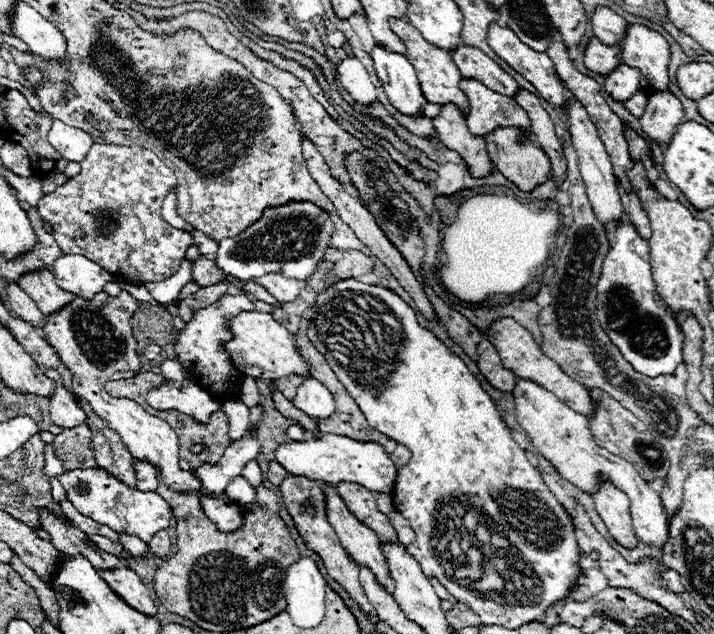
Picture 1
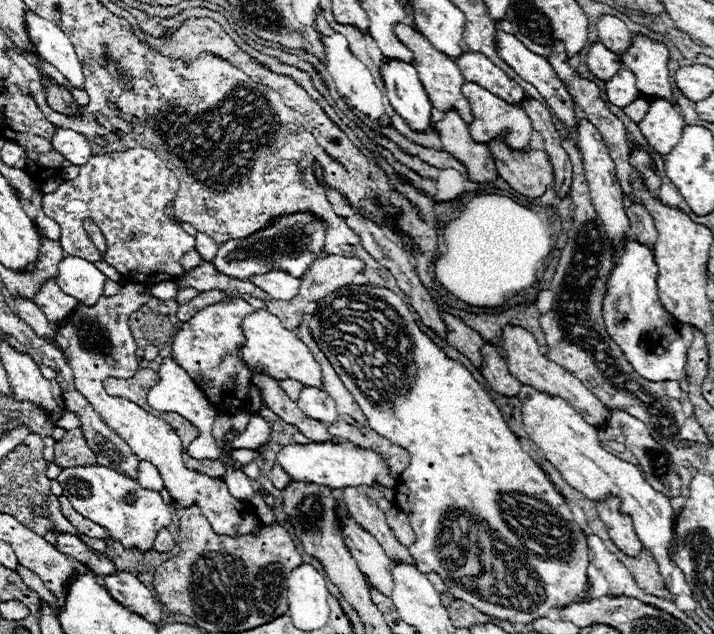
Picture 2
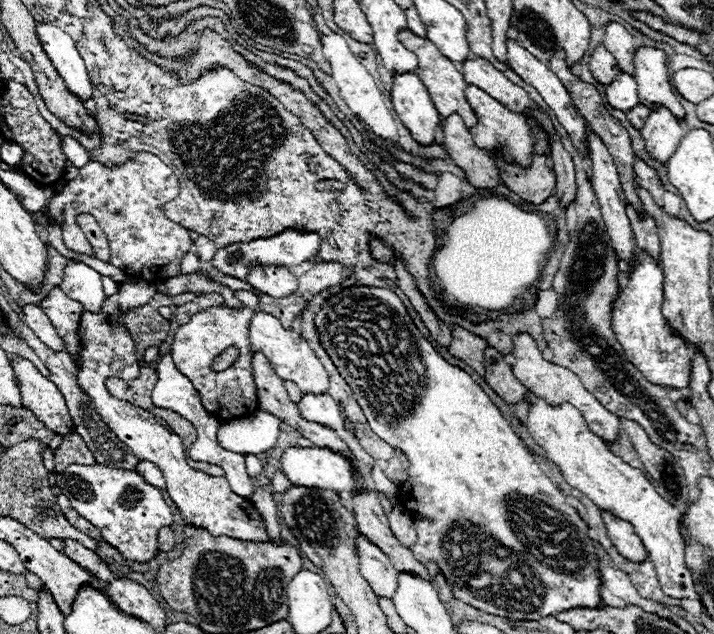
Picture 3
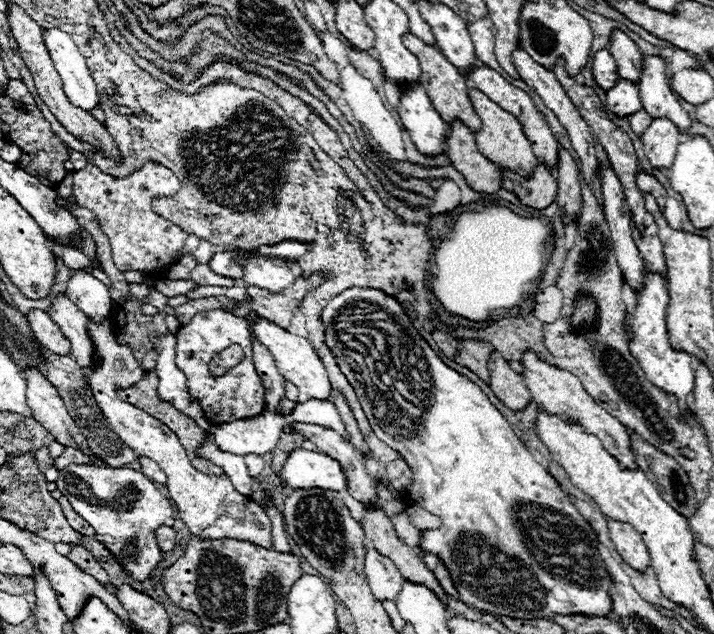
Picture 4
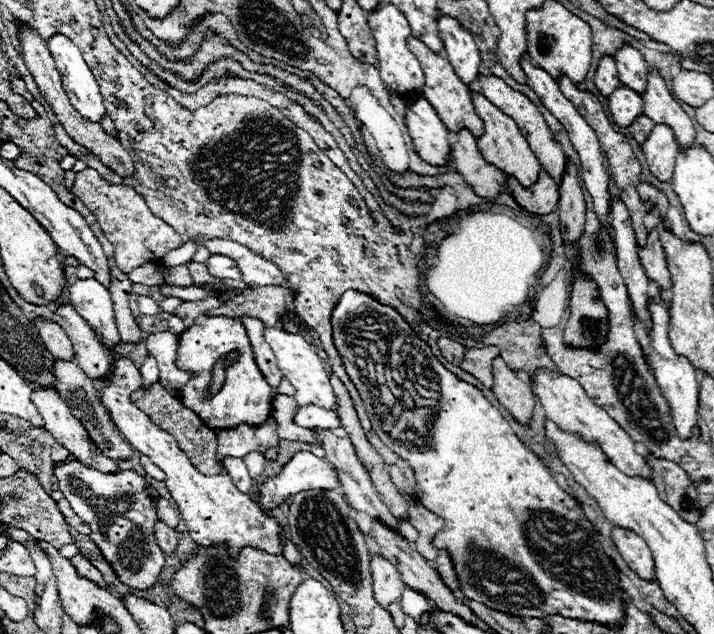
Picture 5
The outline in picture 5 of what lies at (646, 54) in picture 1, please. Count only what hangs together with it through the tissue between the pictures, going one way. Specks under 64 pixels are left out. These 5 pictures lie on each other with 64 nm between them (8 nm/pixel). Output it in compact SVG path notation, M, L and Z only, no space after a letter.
M658 70L648 72L646 90L642 92L642 102L644 102L646 116L650 116L656 124L670 124L674 128L680 148L686 148L686 144L694 144L696 132L692 126L692 120L676 102L676 98L668 90Z

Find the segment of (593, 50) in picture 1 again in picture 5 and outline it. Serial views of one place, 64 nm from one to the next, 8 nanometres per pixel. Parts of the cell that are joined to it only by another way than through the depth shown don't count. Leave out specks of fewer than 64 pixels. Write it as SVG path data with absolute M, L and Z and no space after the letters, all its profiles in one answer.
M612 56L600 58L598 68L596 68L596 76L594 76L594 84L602 96L608 96L610 92L614 92L614 88L618 88L618 84L622 84L618 78L618 70L616 70Z

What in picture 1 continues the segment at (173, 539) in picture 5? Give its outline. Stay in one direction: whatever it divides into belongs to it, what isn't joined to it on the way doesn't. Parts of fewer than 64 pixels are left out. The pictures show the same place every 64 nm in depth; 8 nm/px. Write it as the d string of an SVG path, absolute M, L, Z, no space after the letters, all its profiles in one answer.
M166 530L156 532L156 534L152 536L152 540L148 542L150 554L154 554L154 556L158 556L158 558L168 556L168 554L170 554L170 546L172 546L172 544L170 544L170 536L168 536Z

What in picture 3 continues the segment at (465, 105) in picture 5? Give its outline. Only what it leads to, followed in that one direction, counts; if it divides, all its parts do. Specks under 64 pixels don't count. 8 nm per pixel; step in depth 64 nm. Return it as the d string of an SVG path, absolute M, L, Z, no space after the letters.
M402 28L398 32L398 40L402 40L402 44L406 44L406 48L410 48L416 56L418 56L418 76L422 80L422 84L426 84L426 90L430 92L430 98L434 100L438 112L446 118L450 112L458 112L462 116L462 120L466 122L468 128L472 128L478 120L476 120L476 114L472 112L466 96L464 96L464 88L466 88L466 82L464 82L464 76L462 72L454 66L452 60L448 60L446 56L442 56L438 52L438 48L428 40L428 38L420 38L416 36L414 32L410 32L408 28Z

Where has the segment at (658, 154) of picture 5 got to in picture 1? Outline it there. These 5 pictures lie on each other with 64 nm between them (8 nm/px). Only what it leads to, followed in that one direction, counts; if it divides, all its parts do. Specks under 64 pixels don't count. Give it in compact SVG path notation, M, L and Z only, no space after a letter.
M670 90L648 92L648 104L640 118L642 132L664 144L670 142L674 128L684 120L684 108Z

